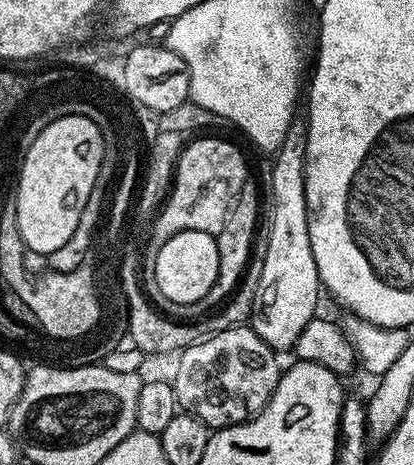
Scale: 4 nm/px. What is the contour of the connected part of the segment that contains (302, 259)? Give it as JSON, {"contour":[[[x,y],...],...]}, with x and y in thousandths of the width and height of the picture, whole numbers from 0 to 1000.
{"contour":[[[734,254],[708,256],[696,273],[691,297],[674,318],[664,320],[655,338],[657,374],[643,396],[650,422],[657,426],[657,462],[652,482],[650,527],[643,540],[640,570],[633,598],[623,606],[621,637],[614,641],[604,703],[662,753],[705,753],[720,735],[744,695],[768,680],[763,660],[778,639],[778,613],[768,572],[758,563],[758,538],[749,538],[749,486],[744,484],[744,454],[739,452],[739,314],[744,312],[744,260]]]}

